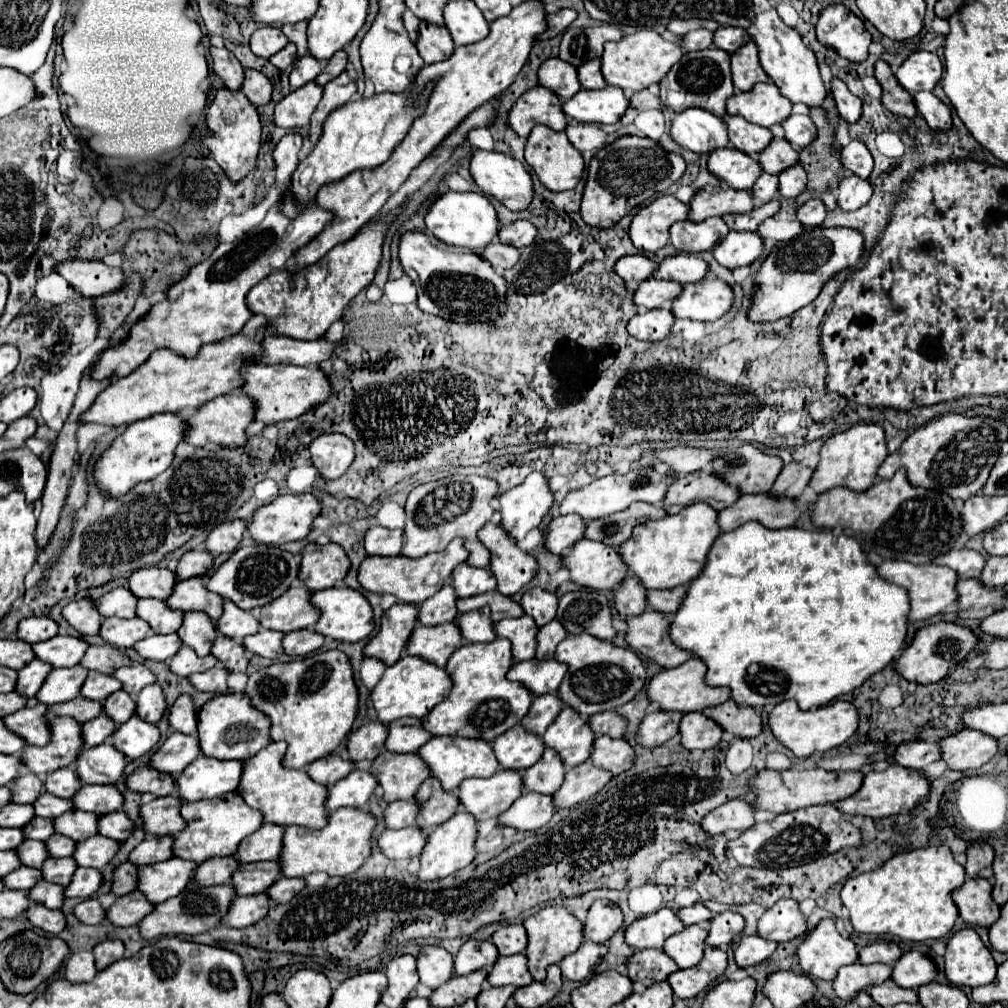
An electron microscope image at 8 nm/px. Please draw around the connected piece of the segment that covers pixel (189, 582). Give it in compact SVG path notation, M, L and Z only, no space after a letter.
M193 577L179 581L167 603L171 609L205 611L213 621L217 621L221 617L225 599L221 599L221 595L215 595L205 587L205 577Z

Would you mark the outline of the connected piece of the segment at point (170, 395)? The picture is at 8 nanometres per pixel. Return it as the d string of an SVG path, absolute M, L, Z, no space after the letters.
M265 327L259 329L255 337L233 335L223 339L221 343L207 343L201 347L201 355L197 359L185 359L173 351L155 351L141 367L129 373L123 379L111 383L109 389L101 391L95 403L81 415L83 423L101 423L109 427L123 427L133 421L151 417L155 413L173 413L173 415L191 415L203 403L225 395L233 389L239 389L241 377L239 369L243 365L245 355L257 355L261 351L261 339L265 335Z

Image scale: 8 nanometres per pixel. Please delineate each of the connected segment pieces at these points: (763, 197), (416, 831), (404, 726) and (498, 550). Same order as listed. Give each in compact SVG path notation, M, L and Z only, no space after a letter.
M765 171L761 173L761 179L757 179L757 183L751 189L753 197L759 203L767 203L777 195L777 175L767 175Z
M403 827L397 831L387 829L377 843L383 849L383 853L389 855L391 859L411 859L421 855L425 839L427 833L421 831L421 827Z
M397 719L389 725L385 745L393 753L415 753L431 737L433 735L429 735L429 731L421 731L421 719Z
M487 523L479 531L479 539L491 551L489 569L497 577L499 593L513 595L537 575L537 559L519 549L515 539L509 539L501 525Z

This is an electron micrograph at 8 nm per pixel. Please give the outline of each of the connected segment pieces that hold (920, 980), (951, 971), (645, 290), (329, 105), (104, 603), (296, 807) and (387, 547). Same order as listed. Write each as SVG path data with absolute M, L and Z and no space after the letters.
M909 951L903 953L901 959L893 965L893 975L891 979L905 989L917 989L929 981L935 979L935 967L931 959L921 955L919 951Z
M973 929L951 935L945 951L945 977L957 987L979 987L995 979L997 963Z
M655 277L639 283L633 295L633 303L639 309L657 309L667 307L681 293L681 285L675 281L657 281Z
M343 71L337 79L329 81L323 89L325 89L323 99L321 99L317 111L315 111L313 117L311 117L311 127L309 127L309 131L311 131L311 133L309 133L311 143L317 143L317 141L319 141L321 131L323 131L323 121L325 121L325 117L327 117L333 109L337 109L337 107L341 107L343 103L347 103L347 101L351 101L351 99L357 97L357 81L355 81L355 77L351 77L347 71Z
M117 587L107 595L103 595L95 605L103 617L117 615L117 617L131 619L137 615L137 601L139 597L135 597L127 587Z
M273 741L255 757L245 761L243 777L239 785L239 795L247 805L259 809L265 815L267 823L277 825L303 825L309 829L321 829L329 821L327 803L327 787L309 779L309 773L301 769L289 769L283 765L283 757L287 751L287 743Z
M373 527L365 533L367 555L399 555L403 547L403 529Z

